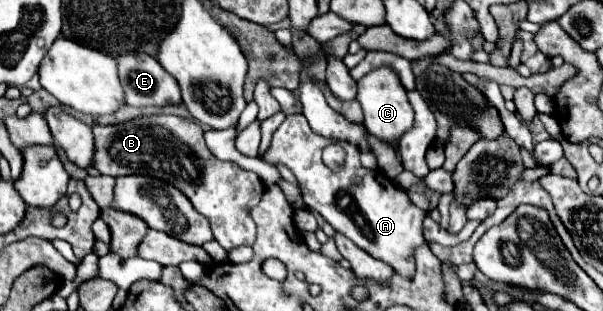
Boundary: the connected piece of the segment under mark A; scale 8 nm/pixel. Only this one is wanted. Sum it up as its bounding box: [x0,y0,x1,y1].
[266,115,426,275]

